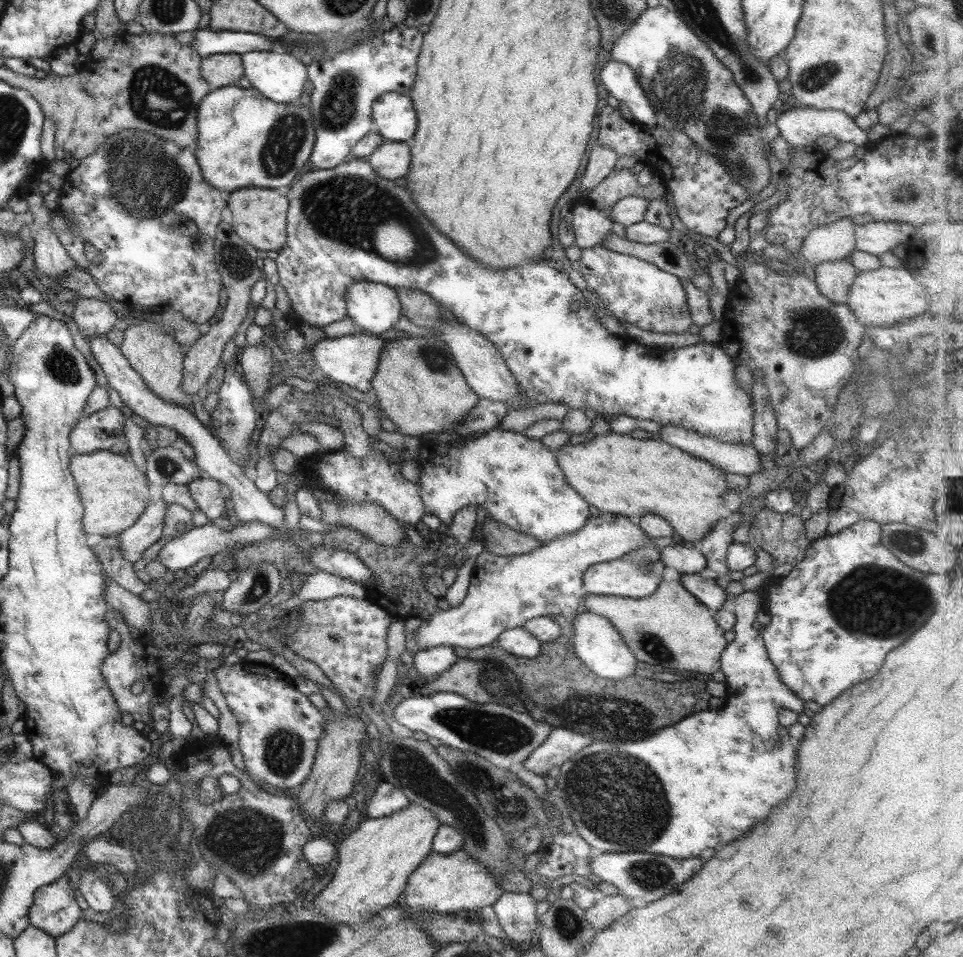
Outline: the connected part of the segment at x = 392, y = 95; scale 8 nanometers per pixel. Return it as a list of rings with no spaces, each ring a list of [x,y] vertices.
[[[386,92],[371,105],[370,117],[374,123],[374,131],[379,133],[383,140],[409,143],[416,131],[416,116],[408,95],[399,92]]]

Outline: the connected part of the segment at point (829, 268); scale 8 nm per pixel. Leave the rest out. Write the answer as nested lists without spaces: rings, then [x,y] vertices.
[[[844,259],[814,265],[813,282],[830,302],[847,304],[849,287],[857,275],[856,268]]]

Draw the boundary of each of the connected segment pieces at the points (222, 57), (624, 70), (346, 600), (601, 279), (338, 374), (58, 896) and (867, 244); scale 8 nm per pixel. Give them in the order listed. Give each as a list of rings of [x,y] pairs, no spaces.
[[[213,54],[200,58],[200,74],[212,89],[233,85],[243,77],[243,66],[239,55]]]
[[[610,58],[600,70],[599,82],[615,100],[627,106],[634,121],[649,128],[655,127],[651,104],[645,100],[643,89],[639,88],[631,68]]]
[[[335,596],[335,598],[329,598],[329,600],[309,600],[302,602],[290,615],[290,617],[284,621],[281,639],[284,641],[284,645],[291,649],[297,657],[309,661],[309,663],[315,664],[319,670],[328,678],[328,681],[332,684],[332,688],[340,694],[342,701],[346,708],[359,708],[359,700],[361,698],[367,698],[372,700],[372,696],[376,691],[376,682],[378,674],[374,675],[374,669],[381,669],[383,663],[385,663],[385,657],[387,657],[387,631],[390,625],[392,617],[386,610],[383,610],[379,605],[376,605],[370,599],[357,599],[351,598],[351,596]]]
[[[599,245],[580,251],[578,271],[585,279],[587,288],[596,292],[600,302],[618,320],[657,334],[681,334],[693,324],[683,285],[670,272],[640,258],[619,254]]]
[[[355,332],[353,335],[343,335],[333,339],[321,338],[321,341],[315,343],[309,351],[313,355],[317,371],[323,372],[325,377],[347,384],[359,392],[367,392],[372,376],[376,373],[376,364],[384,344],[385,340],[376,336]]]
[[[65,874],[51,884],[36,888],[33,904],[28,909],[30,926],[42,929],[53,938],[69,932],[75,923],[82,921],[82,910],[73,899]]]
[[[866,219],[863,225],[856,225],[855,227],[855,250],[866,252],[867,254],[877,256],[884,252],[893,250],[897,244],[907,241],[909,236],[913,236],[917,226],[898,223],[898,222],[877,222]]]

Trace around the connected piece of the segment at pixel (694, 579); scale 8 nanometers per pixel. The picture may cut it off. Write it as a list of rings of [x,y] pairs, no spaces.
[[[680,574],[679,583],[710,611],[721,609],[726,601],[726,592],[709,574]]]

